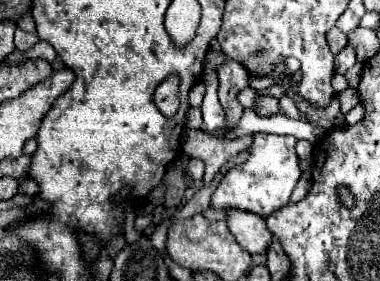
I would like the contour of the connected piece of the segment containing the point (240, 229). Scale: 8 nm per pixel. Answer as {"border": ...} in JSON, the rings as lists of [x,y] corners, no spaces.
{"border":[[[230,211],[228,227],[242,249],[248,253],[264,255],[272,245],[272,233],[266,227],[264,219],[256,219],[256,215],[248,215],[246,211]]]}

